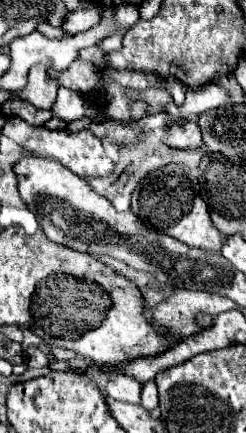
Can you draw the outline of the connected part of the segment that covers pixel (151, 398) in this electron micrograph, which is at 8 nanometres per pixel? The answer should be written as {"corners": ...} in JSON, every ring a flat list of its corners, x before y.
{"corners":[[147,382,143,384,143,390,141,390,141,406,147,408,149,412,153,412,157,408,157,386,155,382]]}

